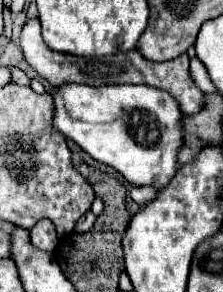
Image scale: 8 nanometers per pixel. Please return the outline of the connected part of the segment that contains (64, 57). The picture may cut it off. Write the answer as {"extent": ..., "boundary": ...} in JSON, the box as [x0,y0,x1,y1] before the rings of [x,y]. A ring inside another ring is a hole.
{"extent":[20,17,204,113],"boundary":[[[36,17],[24,21],[22,33],[20,33],[20,47],[22,47],[24,59],[28,61],[28,65],[34,71],[38,71],[38,75],[44,77],[52,87],[60,87],[62,83],[84,83],[84,85],[142,83],[142,85],[156,87],[156,89],[170,93],[178,101],[180,111],[184,111],[184,113],[198,113],[200,105],[204,101],[202,91],[194,85],[194,81],[188,75],[188,55],[186,53],[182,53],[180,57],[176,57],[172,61],[160,61],[160,63],[142,57],[140,51],[118,53],[112,57],[92,57],[92,59],[84,59],[84,57],[68,55],[68,53],[58,53],[44,43],[42,33],[40,33],[40,21]]]}

